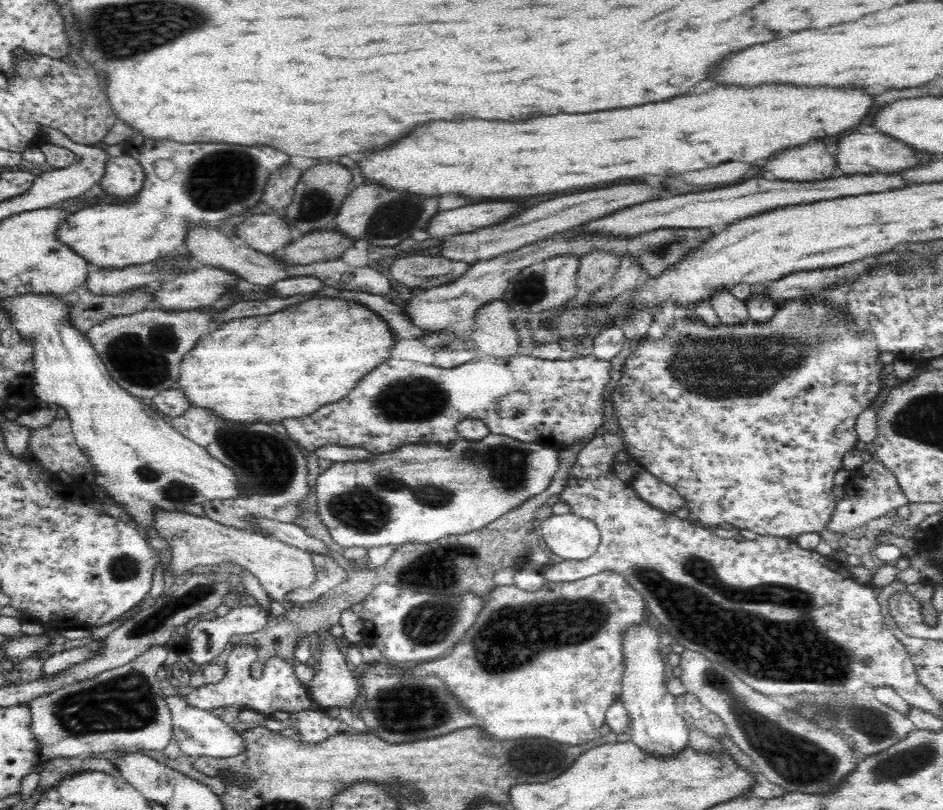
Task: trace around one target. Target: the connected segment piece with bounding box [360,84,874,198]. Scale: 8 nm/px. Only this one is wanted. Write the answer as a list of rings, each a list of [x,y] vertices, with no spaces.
[[[760,84],[760,86],[716,86],[714,90],[708,90],[700,96],[696,94],[686,94],[678,96],[672,100],[664,102],[654,102],[654,104],[644,104],[636,108],[618,108],[610,112],[590,112],[590,114],[560,114],[560,116],[540,116],[534,120],[526,122],[496,122],[496,120],[462,120],[462,122],[432,122],[416,128],[410,132],[404,140],[396,142],[390,148],[384,148],[380,152],[374,152],[370,158],[360,162],[360,172],[364,178],[374,180],[384,184],[386,188],[396,188],[396,190],[406,190],[412,194],[424,194],[424,196],[438,196],[438,194],[454,194],[460,192],[464,196],[472,198],[500,198],[500,196],[524,196],[524,194],[544,194],[544,192],[556,192],[556,190],[566,190],[574,186],[592,186],[596,182],[610,182],[616,178],[634,178],[642,174],[656,174],[664,176],[666,172],[688,172],[688,170],[702,170],[708,166],[718,166],[722,162],[756,162],[760,158],[770,158],[782,150],[802,146],[810,140],[824,138],[824,136],[836,136],[842,134],[844,130],[854,128],[860,124],[860,120],[870,112],[874,104],[874,98],[866,94],[860,88],[822,88],[822,86],[794,86],[794,84]]]

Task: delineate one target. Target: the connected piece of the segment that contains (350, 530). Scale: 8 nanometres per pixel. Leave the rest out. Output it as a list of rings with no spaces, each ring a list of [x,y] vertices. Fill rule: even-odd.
[[[488,434],[482,440],[459,438],[448,446],[437,442],[404,444],[398,450],[376,454],[366,460],[336,462],[320,472],[316,481],[316,510],[335,544],[350,547],[400,546],[407,543],[431,543],[445,536],[480,530],[524,504],[532,496],[545,492],[560,468],[558,448],[514,440],[509,436]]]

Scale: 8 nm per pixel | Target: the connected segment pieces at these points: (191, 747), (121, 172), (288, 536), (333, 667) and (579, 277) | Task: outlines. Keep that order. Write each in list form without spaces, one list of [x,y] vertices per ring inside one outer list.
[[[171,695],[165,697],[166,704],[172,713],[174,742],[181,748],[182,754],[188,756],[208,756],[214,758],[228,758],[238,756],[246,750],[246,741],[242,735],[232,729],[232,724],[218,717],[213,711],[192,708],[185,702],[185,696]]]
[[[122,155],[110,157],[105,163],[104,176],[98,182],[104,192],[118,197],[130,197],[142,190],[146,173],[138,160]]]
[[[249,519],[254,526],[260,526],[270,536],[276,537],[278,540],[285,542],[290,546],[294,546],[299,550],[306,551],[310,555],[330,555],[327,545],[308,535],[300,526],[282,523],[270,519]]]
[[[326,637],[320,646],[320,651],[320,670],[306,684],[309,697],[323,708],[329,709],[340,705],[352,708],[359,699],[359,692],[361,691],[356,671],[348,664],[346,657],[338,649],[336,637]]]
[[[605,250],[588,252],[579,260],[580,266],[576,275],[576,285],[579,289],[592,295],[612,280],[611,278],[618,270],[620,261],[620,256]]]

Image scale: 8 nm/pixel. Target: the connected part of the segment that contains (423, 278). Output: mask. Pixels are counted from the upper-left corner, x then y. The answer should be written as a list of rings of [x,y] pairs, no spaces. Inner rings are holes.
[[[404,254],[398,256],[390,266],[390,274],[400,284],[423,290],[454,283],[466,270],[469,264],[460,260],[444,260],[442,256],[420,256]]]

